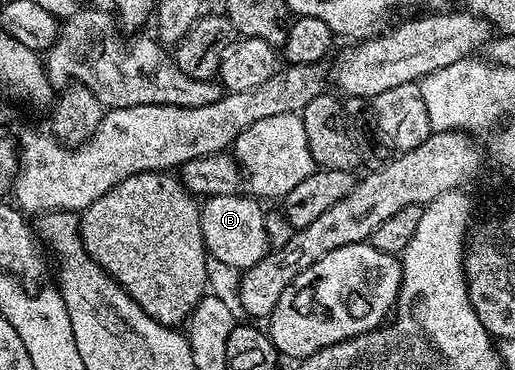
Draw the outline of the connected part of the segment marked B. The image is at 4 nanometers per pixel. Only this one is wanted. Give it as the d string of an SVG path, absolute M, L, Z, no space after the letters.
M245 193L211 195L200 204L201 233L205 250L223 264L244 269L255 265L270 250L265 228L266 208L256 198Z

